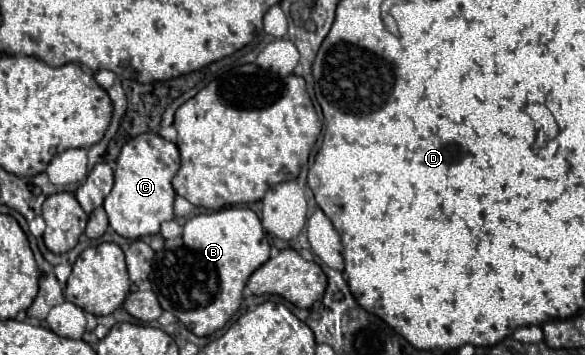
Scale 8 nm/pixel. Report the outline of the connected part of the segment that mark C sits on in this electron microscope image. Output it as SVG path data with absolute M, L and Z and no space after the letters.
M143 133L127 141L117 157L115 185L105 197L105 211L109 225L127 239L139 239L145 235L159 233L163 221L173 219L173 199L175 191L171 179L179 169L179 149L175 143L163 139L157 133Z

